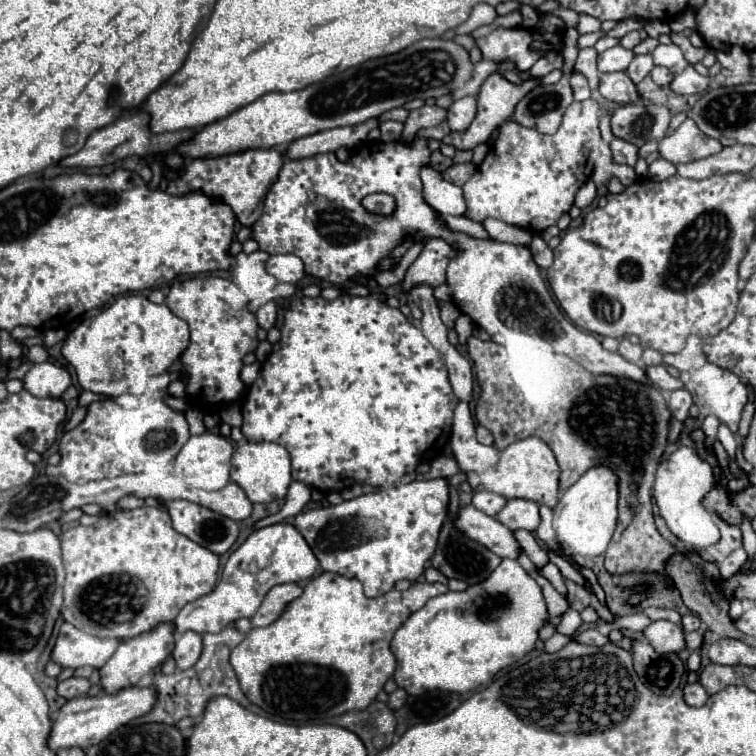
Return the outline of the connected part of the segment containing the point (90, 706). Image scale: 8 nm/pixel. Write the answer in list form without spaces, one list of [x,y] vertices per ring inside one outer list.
[[[126,687],[118,693],[104,693],[104,695],[96,695],[96,697],[76,697],[63,703],[62,698],[56,694],[56,688],[42,688],[44,695],[51,699],[58,699],[60,703],[60,713],[56,717],[56,721],[52,723],[52,731],[48,737],[48,747],[52,751],[58,749],[68,749],[68,747],[80,747],[80,749],[88,749],[96,743],[100,743],[102,739],[106,739],[108,735],[112,735],[118,727],[130,723],[132,719],[138,719],[142,715],[146,715],[154,703],[156,703],[156,691],[154,687]]]

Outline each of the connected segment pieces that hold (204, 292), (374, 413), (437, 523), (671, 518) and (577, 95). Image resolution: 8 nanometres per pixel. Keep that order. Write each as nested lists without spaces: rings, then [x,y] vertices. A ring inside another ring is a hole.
[[[222,277],[176,281],[166,295],[168,309],[190,325],[190,345],[180,355],[182,381],[190,397],[202,397],[214,403],[238,401],[246,389],[240,379],[242,359],[258,347],[256,315],[248,309],[248,297]]]
[[[372,293],[368,297],[356,297],[356,295],[342,295],[334,301],[326,301],[322,297],[310,299],[310,297],[300,297],[294,299],[290,309],[284,315],[284,327],[282,327],[282,337],[280,337],[280,347],[270,353],[262,367],[262,375],[250,385],[246,401],[244,401],[244,437],[248,441],[272,441],[288,449],[292,457],[292,477],[296,481],[302,481],[310,485],[312,489],[318,489],[322,493],[328,491],[338,491],[342,489],[342,479],[352,479],[356,483],[368,483],[374,487],[386,487],[400,483],[400,479],[406,473],[414,473],[416,465],[420,461],[432,461],[440,457],[450,441],[450,427],[452,427],[452,413],[458,405],[458,397],[454,395],[450,381],[448,381],[448,371],[444,369],[442,355],[428,343],[428,339],[422,335],[418,327],[414,327],[402,313],[400,309],[392,309],[384,303],[384,295]]]
[[[428,479],[412,481],[408,485],[394,485],[382,491],[366,493],[340,505],[330,505],[322,509],[308,509],[298,513],[292,519],[292,525],[302,533],[302,537],[312,547],[316,559],[324,571],[336,571],[344,577],[356,577],[364,585],[368,597],[380,597],[394,589],[398,579],[418,581],[424,573],[424,563],[434,555],[440,527],[448,511],[448,481],[446,479]]]
[[[678,447],[666,461],[658,465],[654,481],[654,499],[664,517],[668,529],[684,543],[690,545],[716,545],[720,535],[718,527],[712,521],[712,511],[702,505],[706,493],[714,487],[714,469],[712,465],[698,455],[694,447]]]
[[[574,73],[570,78],[570,85],[575,100],[580,101],[590,97],[588,81],[582,74]]]

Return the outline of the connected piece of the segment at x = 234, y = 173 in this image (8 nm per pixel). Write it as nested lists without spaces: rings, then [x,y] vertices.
[[[248,149],[242,153],[222,155],[222,157],[206,157],[206,159],[192,159],[184,173],[172,179],[166,187],[170,195],[186,195],[190,191],[202,191],[210,197],[222,197],[228,203],[242,225],[250,227],[262,215],[264,199],[268,187],[278,179],[278,171],[284,163],[284,151],[280,149]]]

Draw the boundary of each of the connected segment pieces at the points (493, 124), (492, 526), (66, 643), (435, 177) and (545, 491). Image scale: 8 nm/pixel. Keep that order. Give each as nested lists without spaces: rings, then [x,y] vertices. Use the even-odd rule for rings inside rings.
[[[498,73],[490,75],[490,77],[482,83],[482,87],[480,87],[480,93],[478,93],[478,115],[474,117],[470,129],[464,131],[464,133],[450,133],[450,135],[448,135],[448,137],[450,137],[450,143],[452,143],[456,149],[474,149],[478,143],[486,143],[486,141],[490,139],[492,131],[494,131],[498,125],[502,125],[504,121],[508,121],[508,119],[512,117],[516,103],[518,103],[526,93],[530,93],[534,87],[538,87],[538,79],[528,79],[528,81],[524,81],[522,85],[512,85],[510,81],[502,79],[502,75],[498,75]]]
[[[472,505],[460,507],[456,527],[476,543],[494,551],[498,557],[518,559],[522,553],[522,547],[516,541],[512,529],[498,523],[494,517],[488,517],[486,513],[474,509]]]
[[[62,623],[50,659],[62,669],[76,669],[82,665],[100,669],[112,657],[118,643],[118,639],[98,639],[78,631],[70,623]]]
[[[422,167],[420,171],[424,183],[424,197],[430,207],[434,207],[442,215],[462,215],[466,211],[466,203],[462,197],[462,187],[444,181],[438,171],[432,167]]]
[[[526,437],[500,451],[498,463],[480,473],[480,485],[482,489],[504,495],[506,499],[520,497],[538,505],[554,507],[558,503],[558,477],[560,469],[552,449],[538,437]]]

